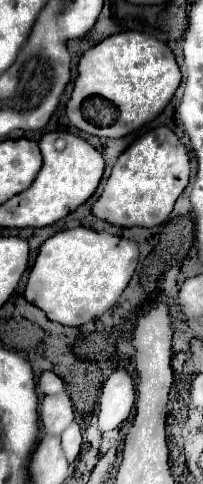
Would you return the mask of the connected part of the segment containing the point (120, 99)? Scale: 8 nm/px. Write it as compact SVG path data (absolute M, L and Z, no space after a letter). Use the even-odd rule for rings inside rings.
M140 31L114 33L80 57L78 79L74 81L72 97L66 103L66 115L70 121L74 121L74 127L78 127L80 123L76 121L84 123L84 119L80 117L78 109L76 113L72 113L72 99L86 99L92 95L100 95L116 105L118 119L112 121L112 125L104 125L104 127L94 125L98 133L90 133L90 135L124 137L150 123L154 117L158 117L164 111L164 107L170 103L178 85L180 85L180 67L166 43L158 41L154 35Z

